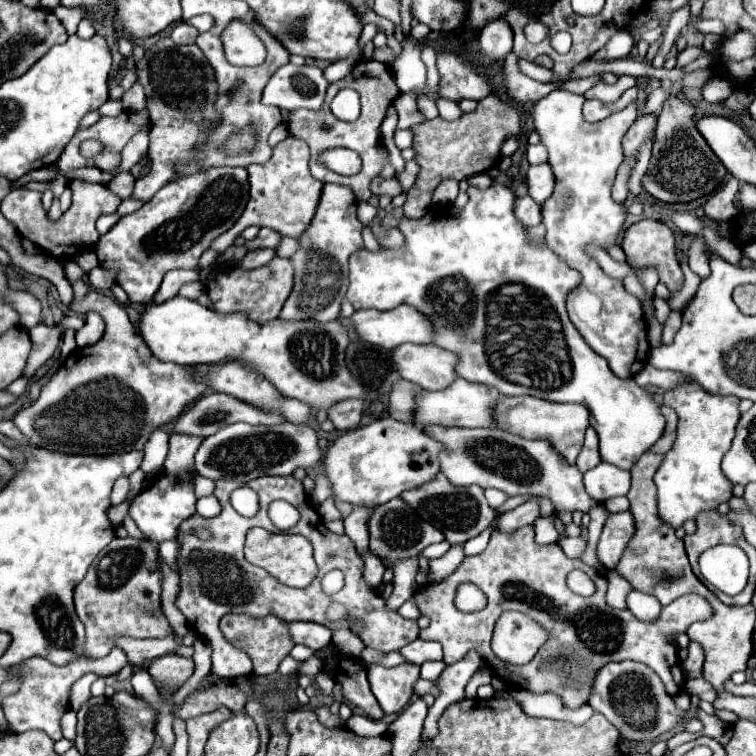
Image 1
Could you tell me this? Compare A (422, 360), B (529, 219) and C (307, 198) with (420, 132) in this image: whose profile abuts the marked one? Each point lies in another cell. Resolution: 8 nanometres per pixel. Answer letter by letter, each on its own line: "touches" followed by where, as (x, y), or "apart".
A: apart
B: apart
C: apart

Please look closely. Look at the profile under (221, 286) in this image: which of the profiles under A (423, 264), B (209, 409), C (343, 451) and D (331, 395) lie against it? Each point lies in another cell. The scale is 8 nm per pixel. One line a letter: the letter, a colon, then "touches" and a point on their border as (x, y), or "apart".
A: apart
B: apart
C: apart
D: touches (244, 313)

